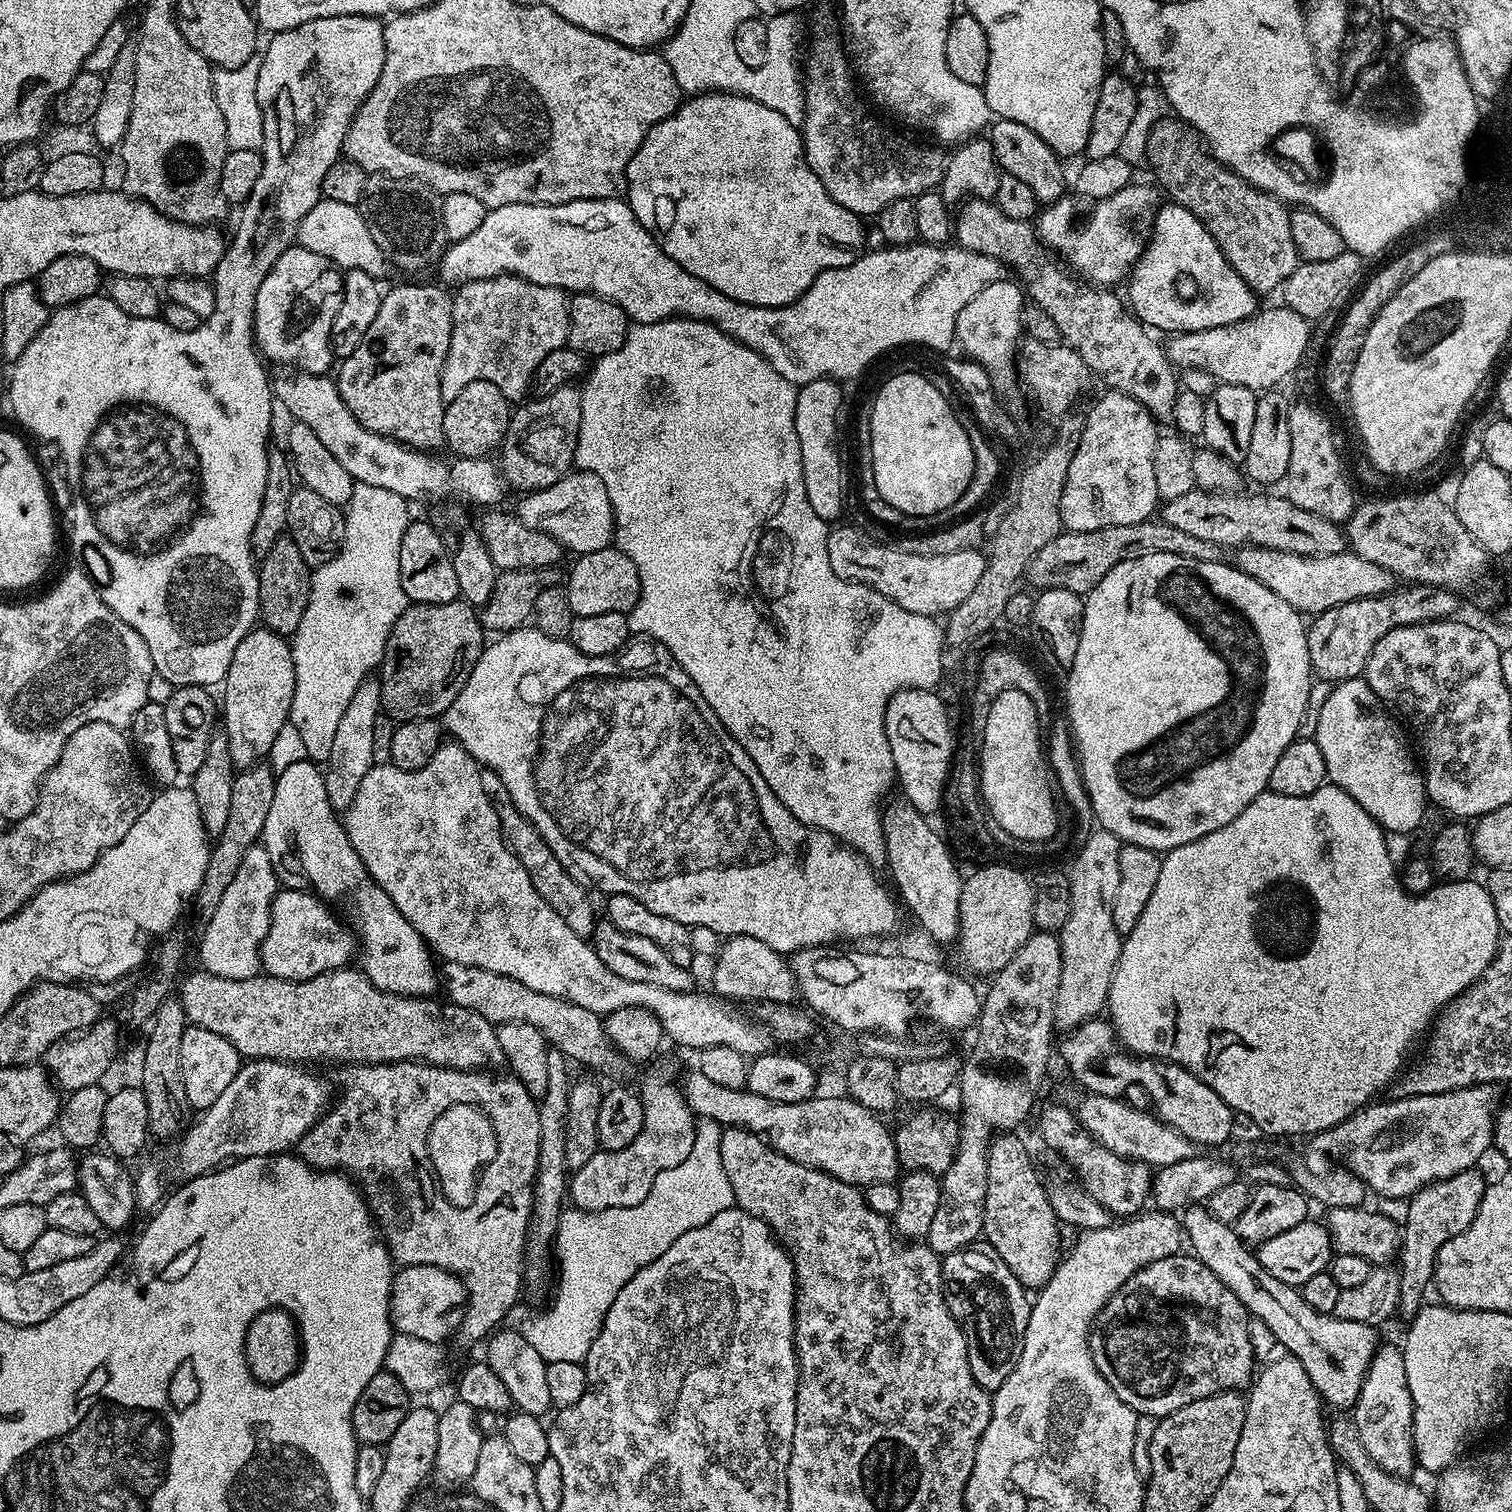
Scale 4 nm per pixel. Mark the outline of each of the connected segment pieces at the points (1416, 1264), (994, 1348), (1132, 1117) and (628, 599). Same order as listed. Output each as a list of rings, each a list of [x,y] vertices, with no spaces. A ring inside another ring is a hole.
[[[1468,1168],[1464,1172],[1454,1174],[1445,1180],[1435,1180],[1421,1192],[1415,1192],[1407,1201],[1408,1217],[1402,1220],[1402,1239],[1398,1253],[1398,1271],[1400,1273],[1400,1306],[1399,1315],[1405,1318],[1417,1316],[1426,1303],[1424,1295],[1430,1292],[1436,1270],[1438,1250],[1450,1238],[1462,1234],[1470,1222],[1474,1222],[1474,1214],[1478,1214],[1478,1206],[1484,1197],[1486,1179],[1476,1168]]]
[[[969,1246],[947,1253],[940,1266],[940,1282],[944,1285],[954,1318],[968,1337],[970,1372],[974,1374],[974,1380],[983,1388],[995,1390],[1002,1386],[1002,1382],[1006,1382],[1006,1378],[1010,1378],[1014,1366],[1018,1366],[1018,1358],[1022,1358],[1024,1335],[1032,1306],[1029,1293],[1018,1282],[1010,1266],[1006,1266],[1006,1262],[1002,1262],[1002,1258],[991,1247],[980,1247]]]
[[[1095,1094],[1085,1095],[1085,1100],[1078,1107],[1078,1119],[1081,1128],[1085,1128],[1088,1135],[1096,1141],[1102,1148],[1109,1148],[1114,1154],[1125,1156],[1127,1160],[1140,1160],[1143,1164],[1151,1166],[1153,1169],[1165,1168],[1174,1162],[1183,1160],[1191,1161],[1194,1156],[1194,1145],[1191,1140],[1187,1140],[1182,1134],[1175,1132],[1169,1124],[1164,1123],[1159,1116],[1151,1111],[1143,1112],[1140,1108],[1135,1108],[1132,1104],[1127,1104],[1127,1099],[1114,1096],[1097,1096]]]
[[[609,546],[577,555],[575,560],[572,573],[566,576],[566,591],[573,617],[611,612],[627,614],[632,611],[640,597],[640,579],[634,562],[630,562],[624,552],[615,546]]]

